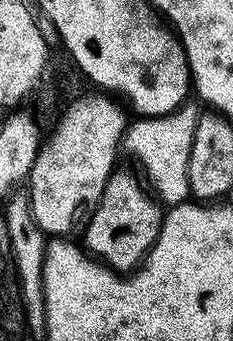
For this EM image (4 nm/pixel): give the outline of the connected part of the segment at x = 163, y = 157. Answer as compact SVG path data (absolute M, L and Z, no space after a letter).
M187 103L174 114L164 118L138 119L127 129L123 150L127 151L142 165L149 186L157 200L165 206L177 207L191 198L188 181L188 163L191 160L192 144L199 127L201 112L193 103Z

